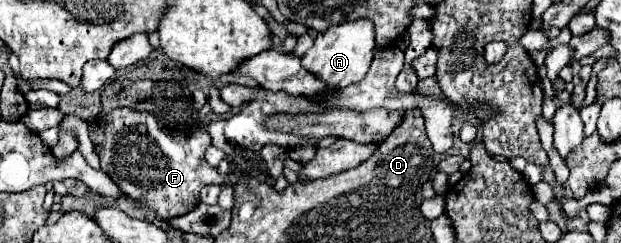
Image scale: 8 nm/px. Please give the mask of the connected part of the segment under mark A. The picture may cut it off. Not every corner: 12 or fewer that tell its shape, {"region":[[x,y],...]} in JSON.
{"region":[[370,20],[316,34],[302,66],[330,86],[360,82],[374,58]]}

